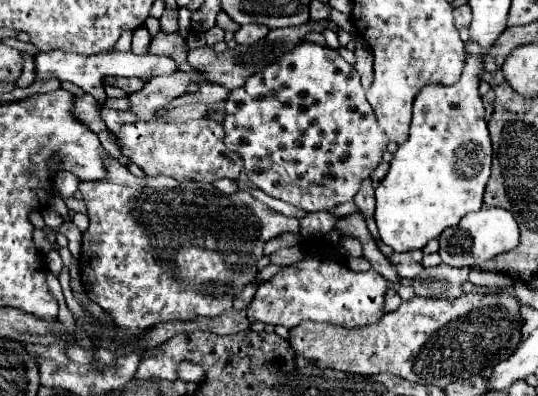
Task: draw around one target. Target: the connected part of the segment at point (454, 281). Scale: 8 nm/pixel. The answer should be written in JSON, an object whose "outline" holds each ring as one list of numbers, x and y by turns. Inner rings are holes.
{"outline":[[440,264,436,268,424,268,424,278,412,280,416,296,428,298,458,298,462,294,462,282,468,280,468,268,450,268]]}

